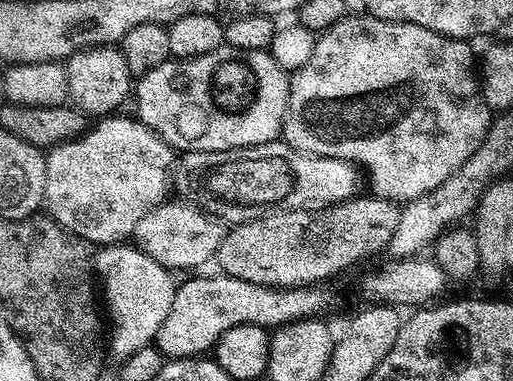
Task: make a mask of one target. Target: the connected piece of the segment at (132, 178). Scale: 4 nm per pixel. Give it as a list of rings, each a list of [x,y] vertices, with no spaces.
[[[116,113],[99,120],[96,128],[85,130],[78,139],[63,144],[64,151],[64,195],[72,206],[75,226],[85,239],[93,245],[120,245],[137,234],[144,218],[169,198],[168,170],[172,167],[173,148],[167,141],[150,130],[139,118],[123,119]]]

